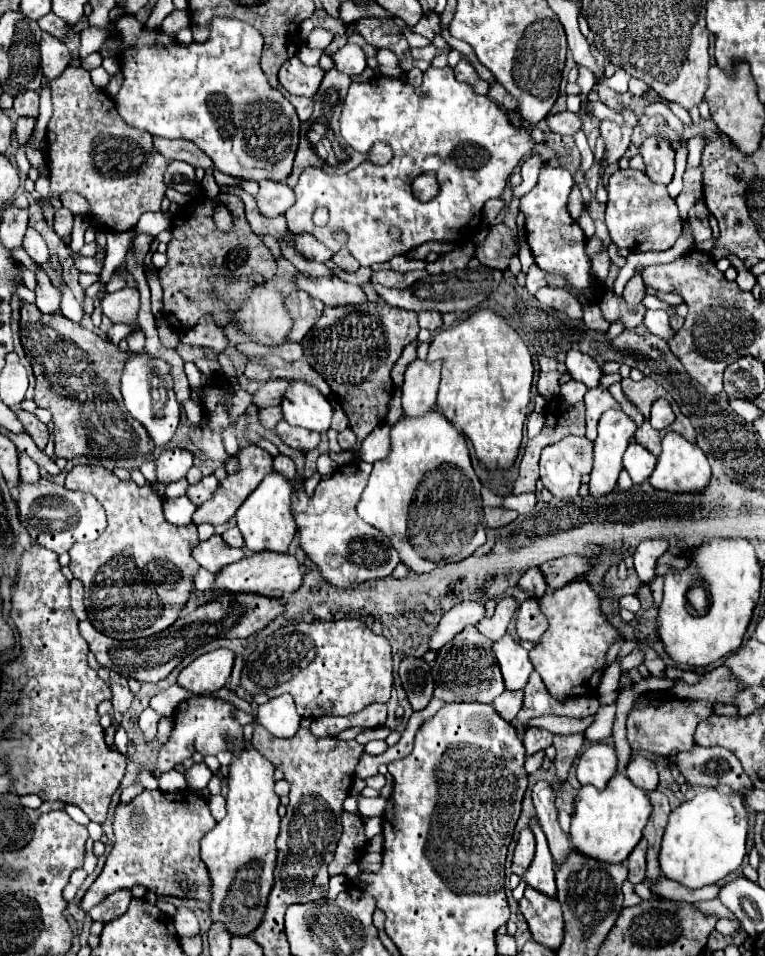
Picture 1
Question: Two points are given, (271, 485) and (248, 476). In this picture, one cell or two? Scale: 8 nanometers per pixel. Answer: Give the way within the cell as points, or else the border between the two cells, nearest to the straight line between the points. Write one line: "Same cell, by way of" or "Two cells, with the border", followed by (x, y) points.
Two cells, with the border (235, 517), (238, 508), (242, 506), (244, 500), (262, 483), (266, 476), (273, 473)

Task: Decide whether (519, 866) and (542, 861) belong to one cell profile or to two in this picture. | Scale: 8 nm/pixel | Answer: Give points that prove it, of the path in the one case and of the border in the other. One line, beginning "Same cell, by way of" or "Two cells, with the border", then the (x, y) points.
Two cells, with the border (523, 877), (535, 856), (535, 836), (529, 827)

